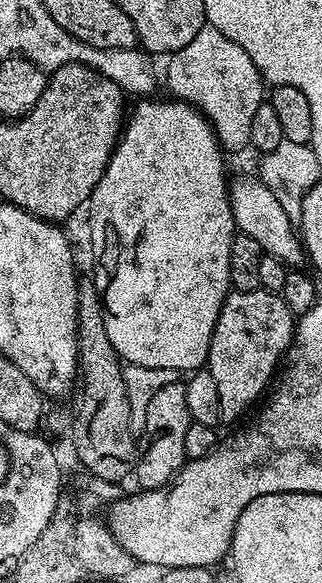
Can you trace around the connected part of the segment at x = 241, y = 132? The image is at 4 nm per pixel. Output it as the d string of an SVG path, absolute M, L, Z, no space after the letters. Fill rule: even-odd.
M203 26L192 42L172 54L167 67L167 85L176 100L195 106L211 123L211 127L226 151L241 151L250 146L250 125L254 113L265 101L265 82L237 43L233 43L211 26Z

